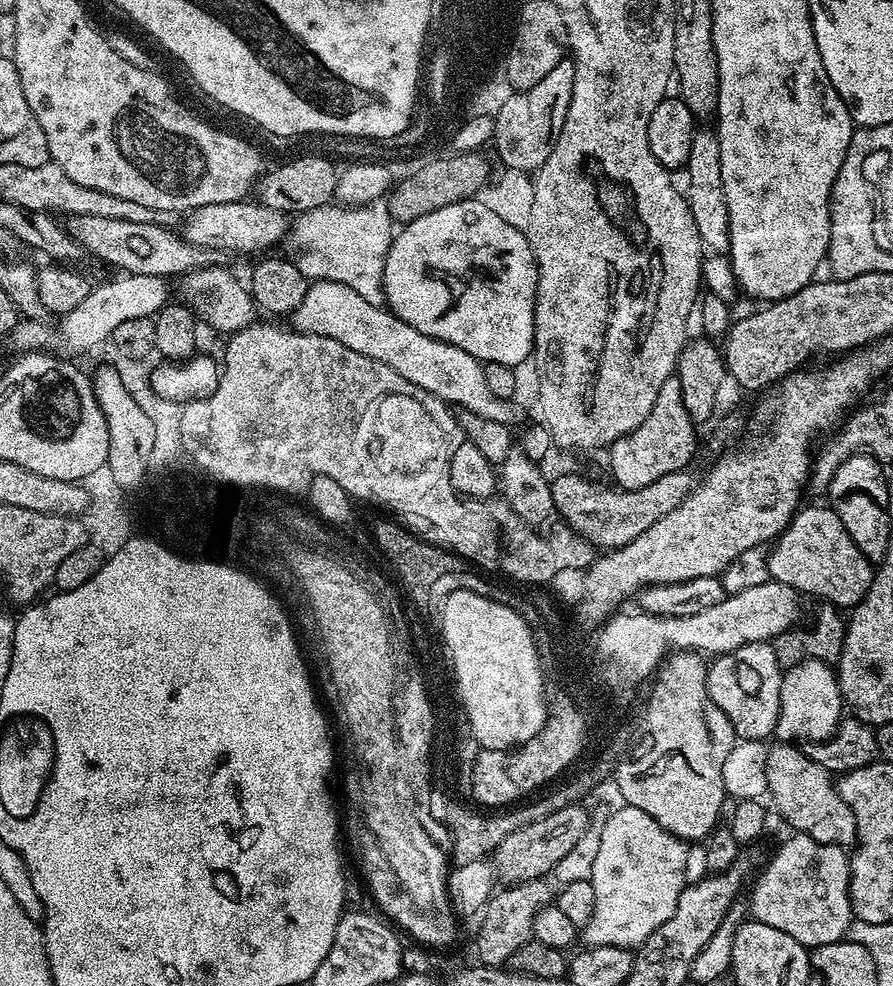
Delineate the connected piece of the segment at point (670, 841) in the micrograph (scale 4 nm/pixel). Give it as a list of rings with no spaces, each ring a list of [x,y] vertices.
[[[620,806],[609,820],[602,823],[602,838],[598,854],[594,858],[591,882],[594,886],[594,914],[582,930],[582,940],[588,946],[618,946],[629,950],[639,949],[641,944],[674,914],[678,898],[686,883],[688,872],[688,848],[685,841],[670,834],[650,814],[637,808]]]

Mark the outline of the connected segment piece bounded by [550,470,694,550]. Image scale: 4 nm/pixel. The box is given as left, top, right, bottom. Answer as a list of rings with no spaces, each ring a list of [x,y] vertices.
[[[683,470],[668,473],[658,478],[656,482],[650,483],[641,489],[630,489],[625,491],[619,486],[607,488],[604,484],[595,484],[592,480],[586,480],[582,476],[575,476],[568,472],[565,476],[552,476],[552,497],[554,498],[555,515],[563,523],[576,531],[576,535],[583,540],[589,540],[592,547],[597,550],[611,550],[621,548],[642,530],[650,530],[658,518],[666,518],[674,506],[678,506],[692,492],[694,479],[691,471]]]

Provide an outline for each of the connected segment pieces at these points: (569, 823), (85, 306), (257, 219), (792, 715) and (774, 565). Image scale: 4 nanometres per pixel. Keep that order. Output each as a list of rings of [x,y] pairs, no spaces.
[[[571,804],[562,810],[554,810],[554,814],[546,814],[546,818],[538,818],[518,830],[514,834],[506,834],[494,853],[494,867],[497,877],[505,885],[521,884],[527,880],[538,880],[555,873],[558,862],[574,850],[578,838],[586,834],[590,817],[584,806]]]
[[[129,272],[113,276],[116,277],[105,284],[97,283],[92,292],[86,294],[86,299],[59,321],[60,344],[66,351],[88,352],[99,344],[107,345],[119,324],[130,318],[155,317],[157,312],[169,303],[169,281],[165,277]]]
[[[252,198],[193,208],[183,217],[183,220],[182,235],[186,242],[221,254],[227,254],[227,252],[260,252],[256,254],[262,254],[267,250],[275,249],[272,247],[282,236],[287,237],[290,232],[290,220],[285,213],[270,210],[270,206]]]
[[[809,658],[784,672],[775,737],[783,743],[822,741],[832,736],[844,714],[843,696],[835,669],[827,662]]]
[[[801,507],[784,531],[776,537],[768,554],[768,575],[780,584],[808,596],[821,596],[821,601],[840,610],[851,610],[870,590],[873,565],[854,546],[854,538],[846,534],[846,526],[831,507]]]

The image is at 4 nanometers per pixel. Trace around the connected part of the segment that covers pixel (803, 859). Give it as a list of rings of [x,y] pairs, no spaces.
[[[801,832],[789,837],[773,854],[756,885],[755,882],[751,885],[752,897],[746,903],[747,911],[751,919],[790,934],[790,938],[802,942],[809,950],[838,943],[848,936],[848,927],[854,922],[848,893],[849,853],[841,845],[814,842],[814,838]]]

